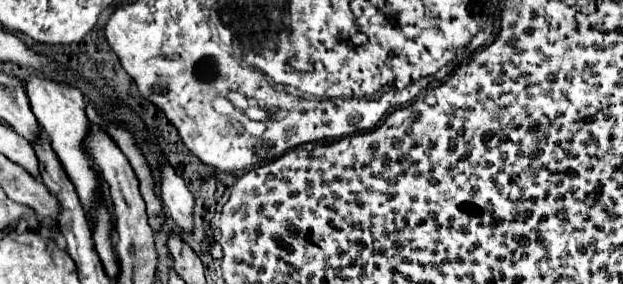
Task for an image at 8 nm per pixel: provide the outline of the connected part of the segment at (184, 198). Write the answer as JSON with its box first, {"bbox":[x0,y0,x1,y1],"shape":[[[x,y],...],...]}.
{"bbox":[162,165,194,231],"shape":[[[162,165],[162,201],[168,209],[170,219],[180,231],[192,231],[194,227],[194,197],[186,183],[174,173],[170,165]]]}

